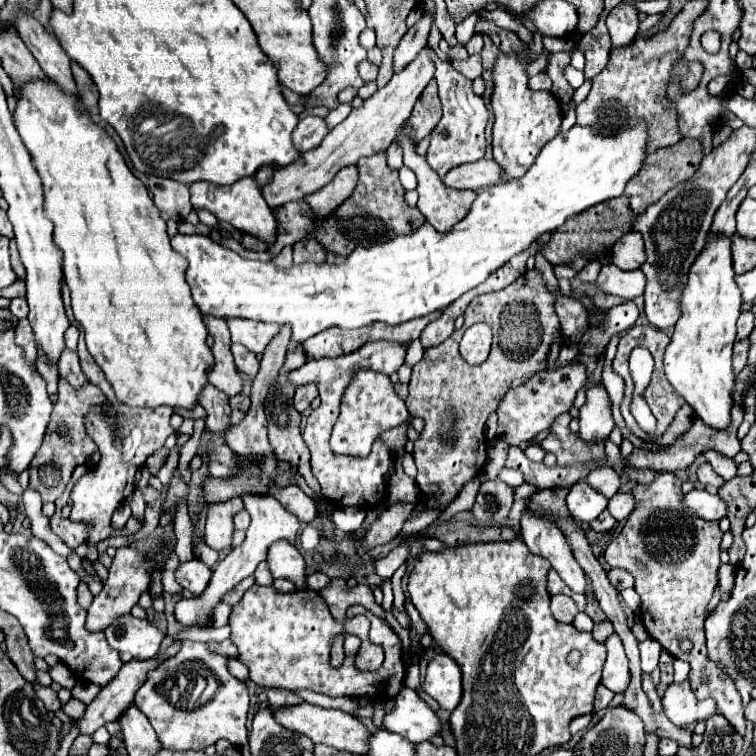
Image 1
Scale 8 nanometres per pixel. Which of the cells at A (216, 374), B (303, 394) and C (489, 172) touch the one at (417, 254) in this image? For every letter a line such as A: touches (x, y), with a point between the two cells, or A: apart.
A: touches (214, 316)
B: apart
C: touches (490, 185)

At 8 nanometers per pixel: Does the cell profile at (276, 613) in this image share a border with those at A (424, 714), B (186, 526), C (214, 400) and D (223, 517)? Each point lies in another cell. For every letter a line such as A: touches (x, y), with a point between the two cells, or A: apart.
A: touches (397, 692)
B: apart
C: apart
D: apart

